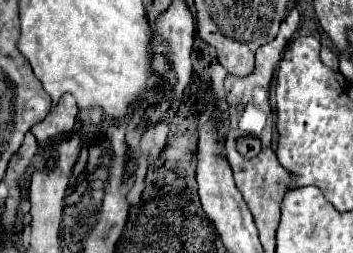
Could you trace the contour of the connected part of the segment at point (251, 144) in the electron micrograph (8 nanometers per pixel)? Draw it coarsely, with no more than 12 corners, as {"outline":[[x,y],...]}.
{"outline":[[245,137],[237,149],[245,157],[255,157],[261,151],[259,139]]}

